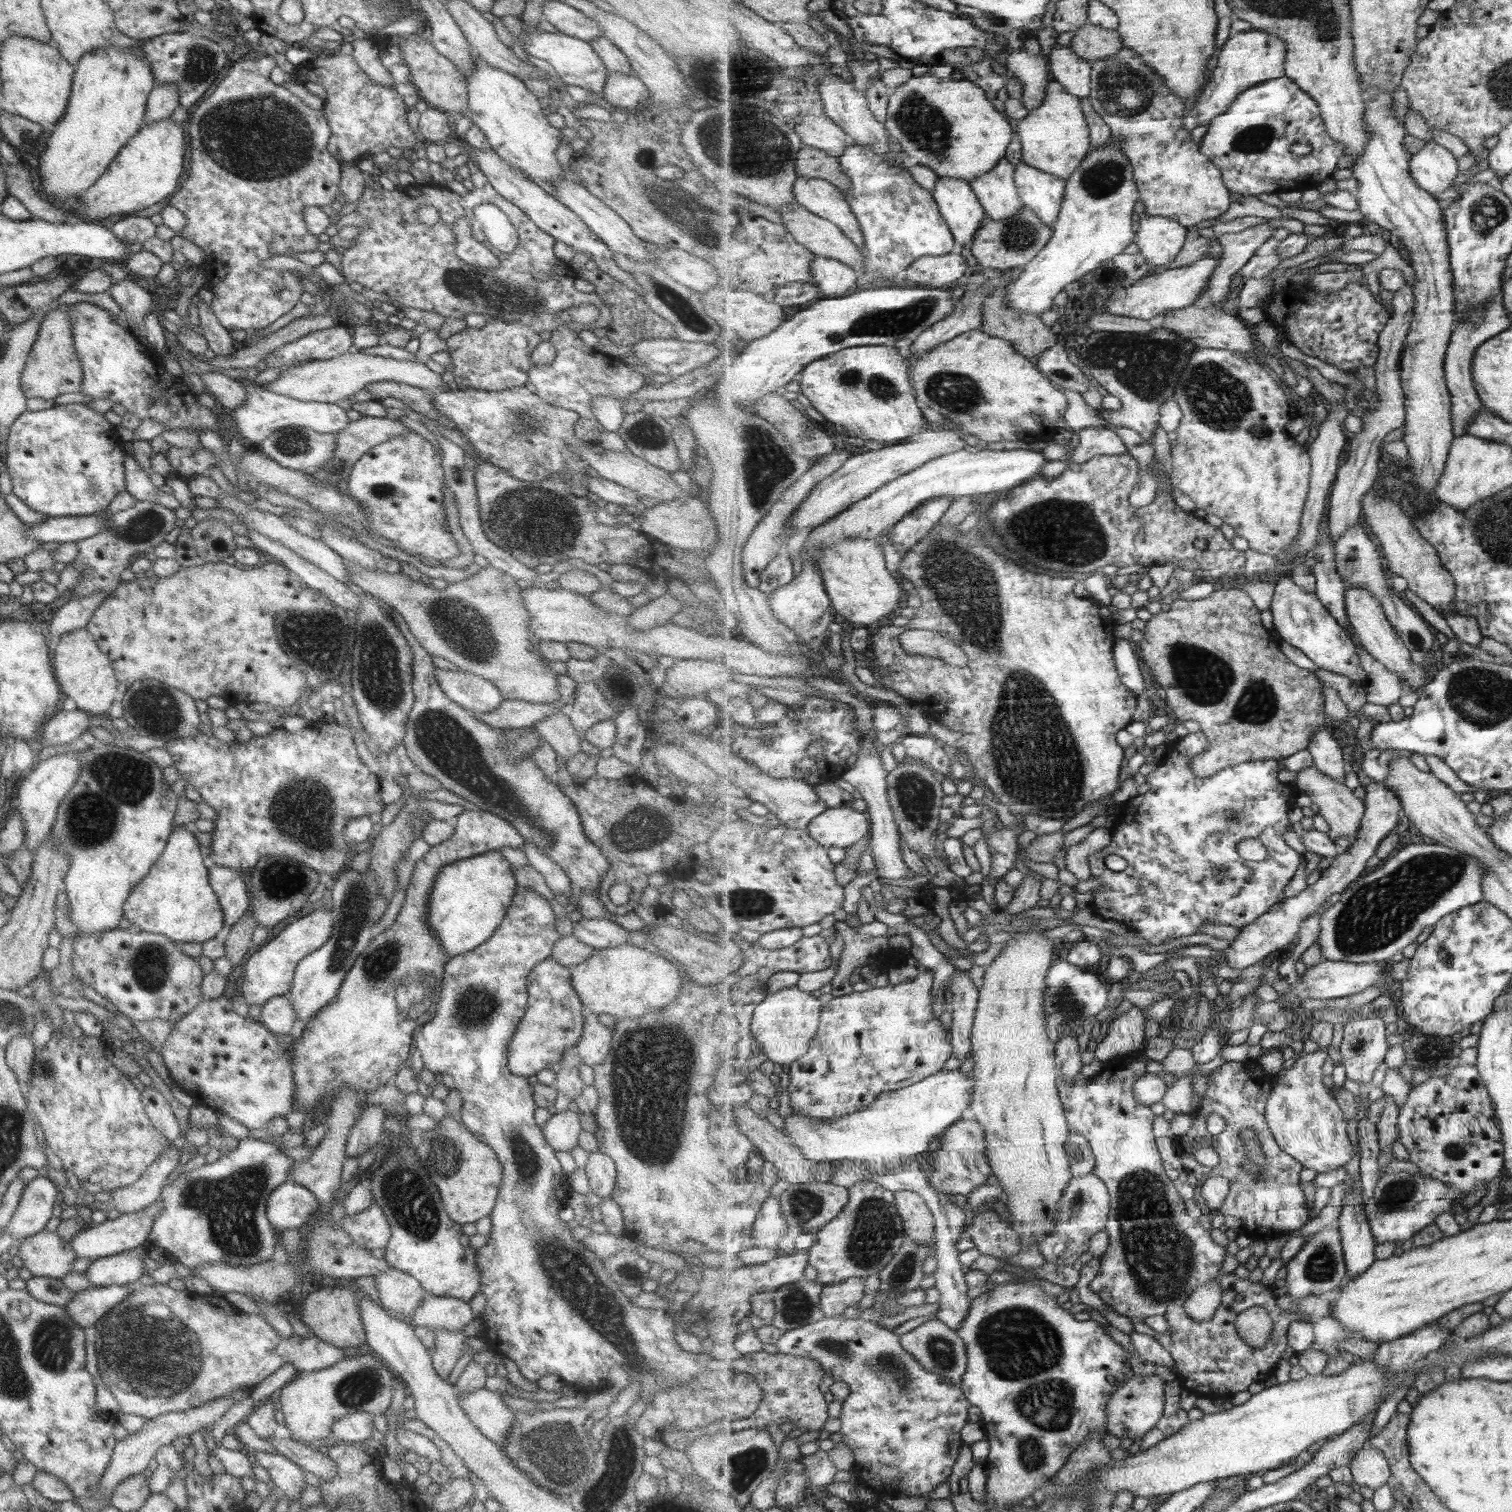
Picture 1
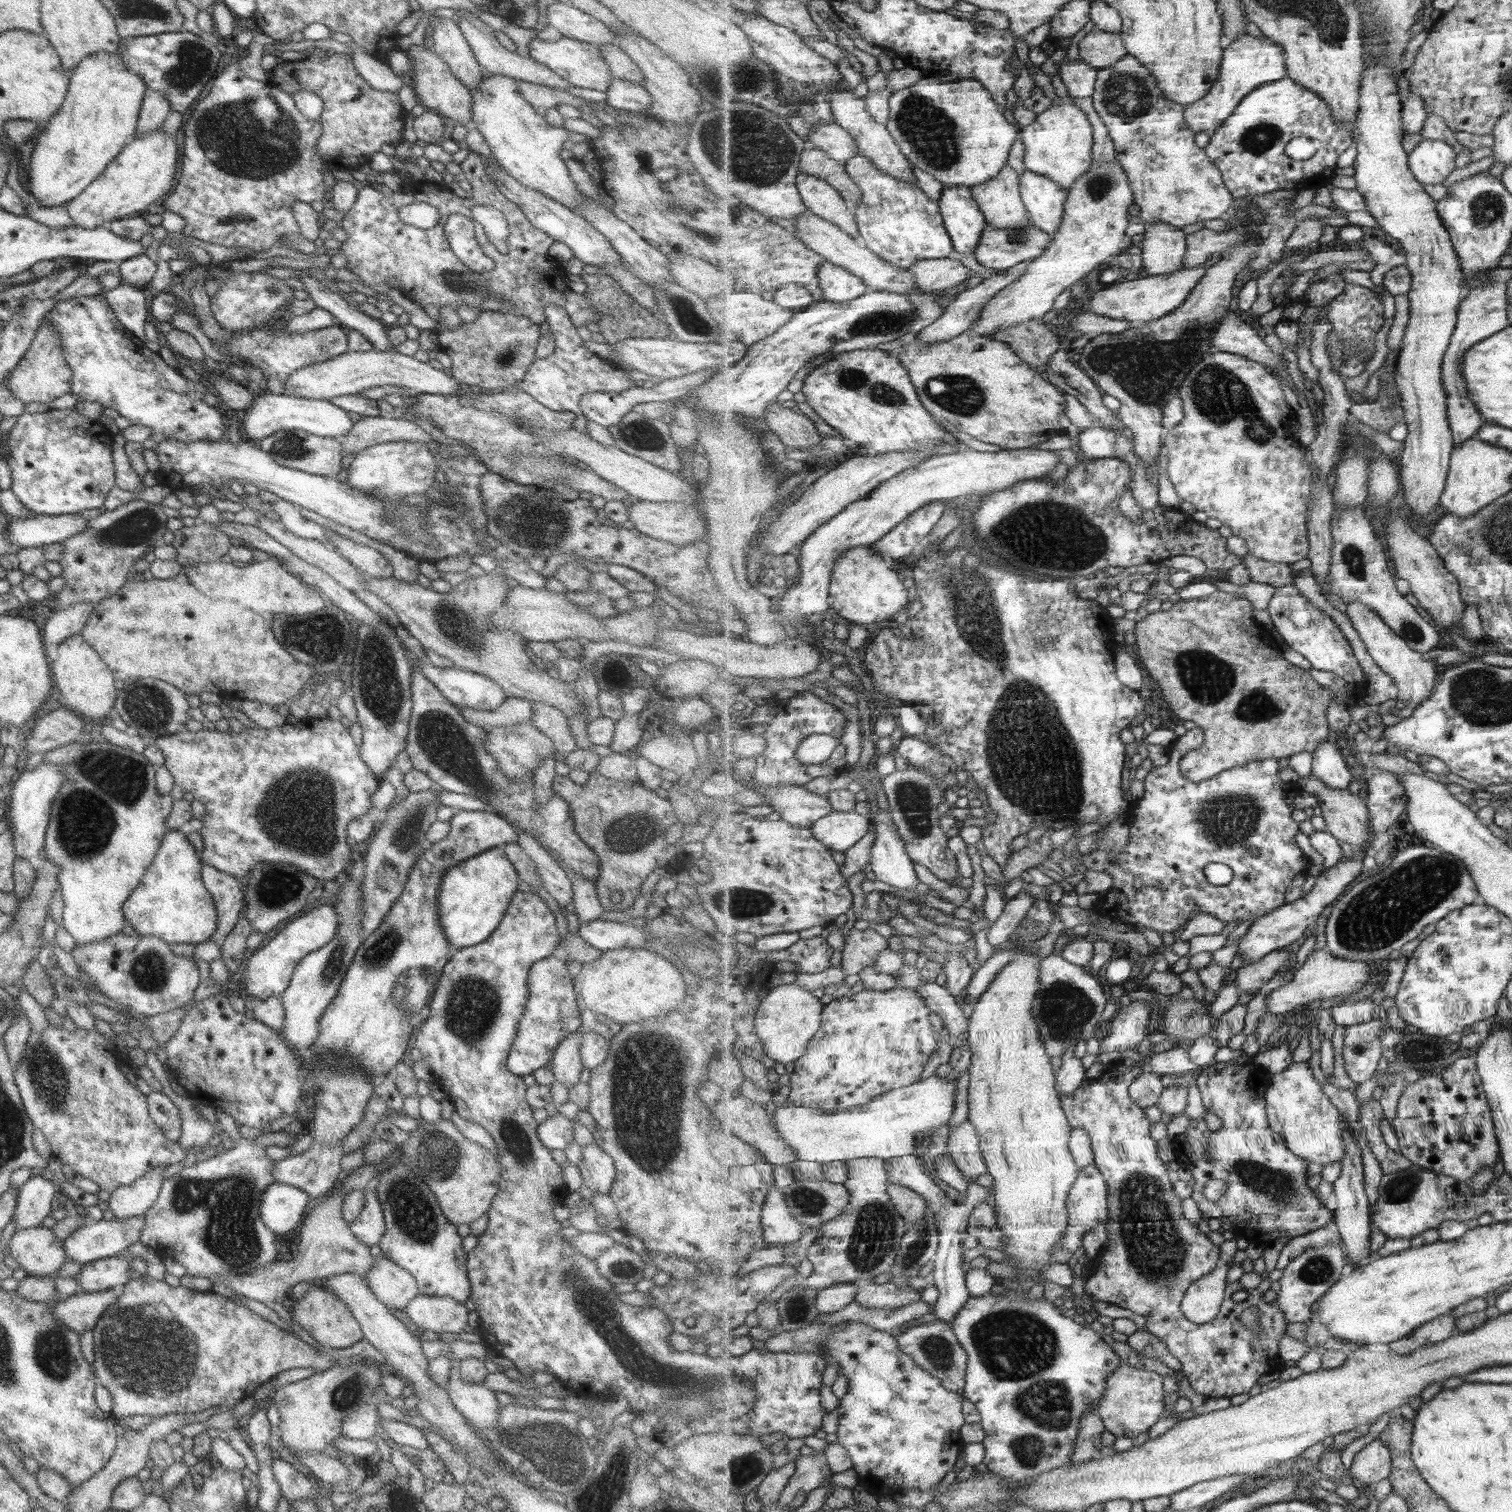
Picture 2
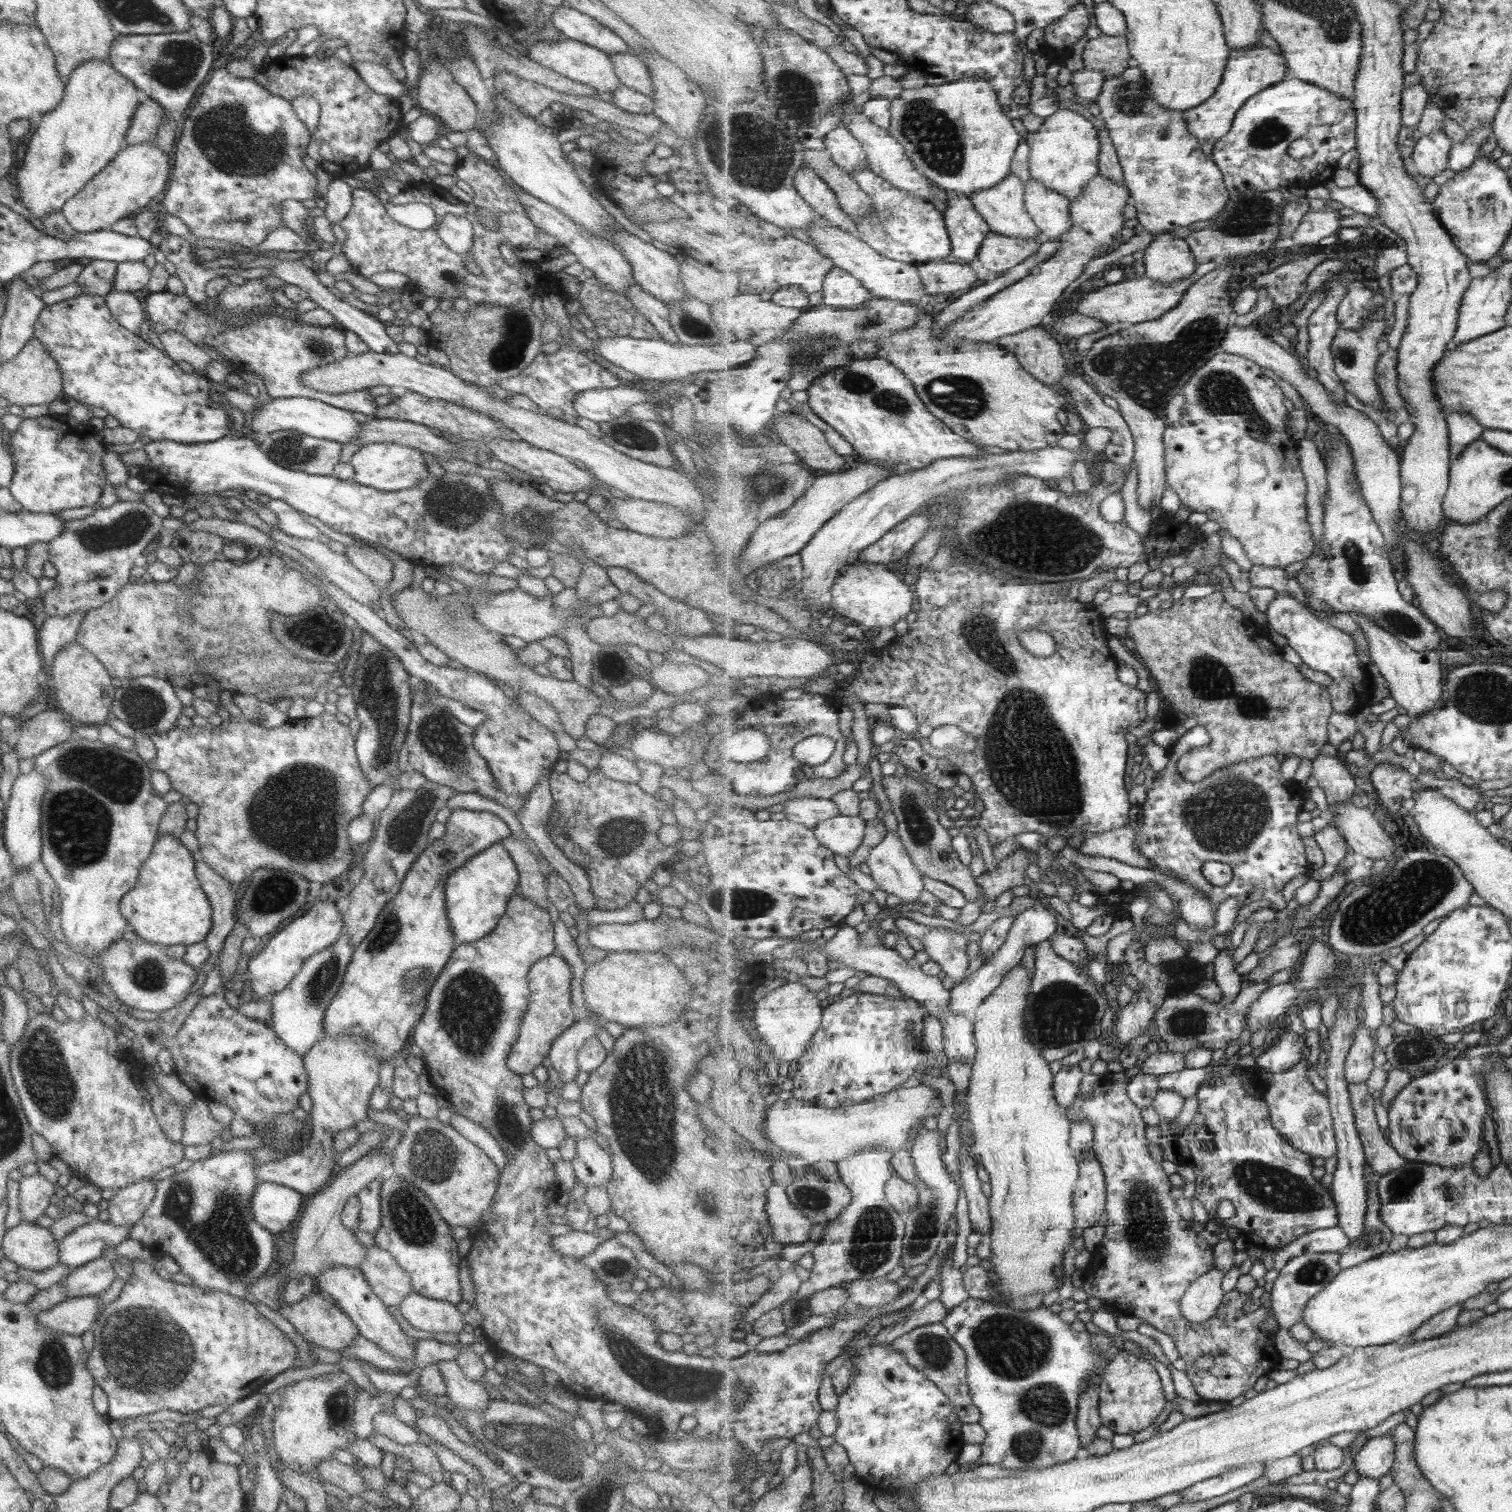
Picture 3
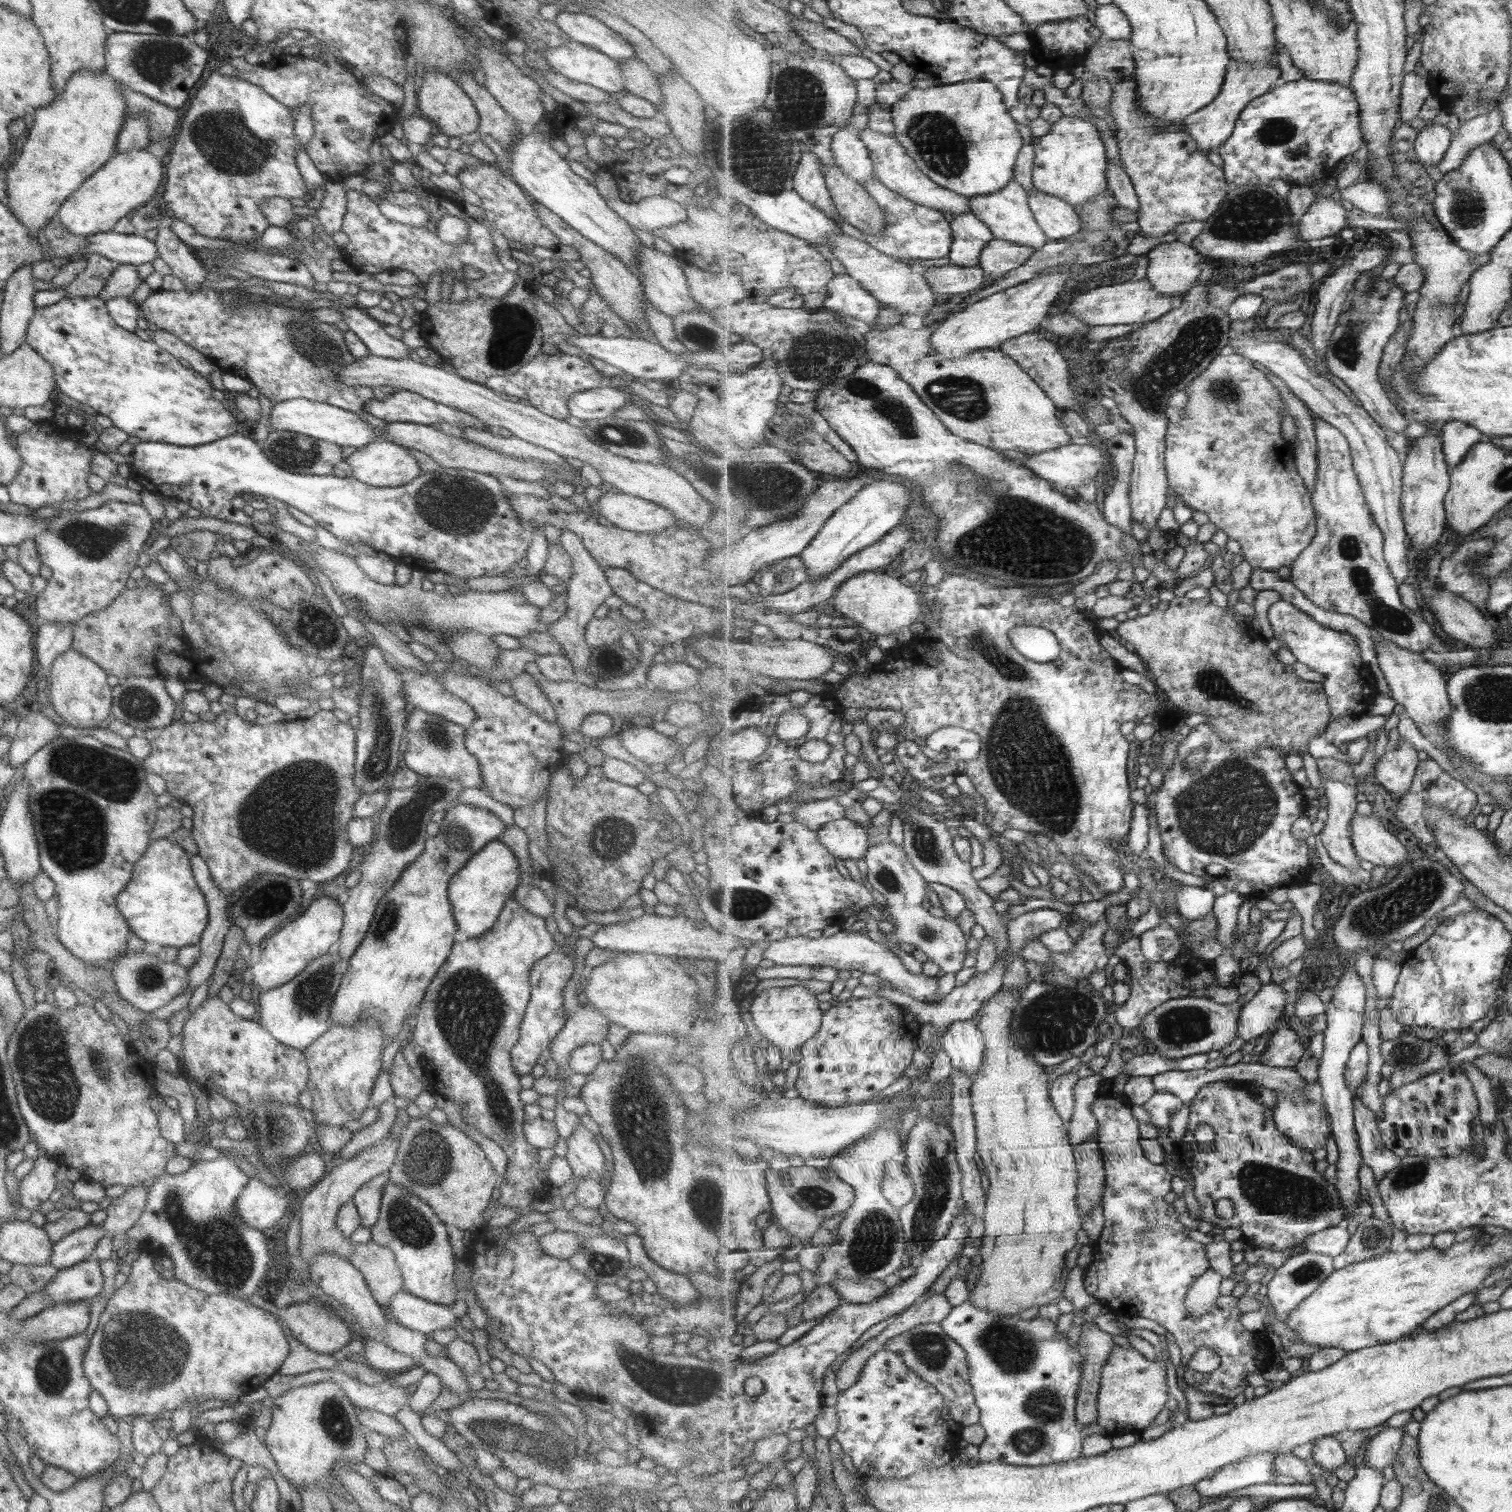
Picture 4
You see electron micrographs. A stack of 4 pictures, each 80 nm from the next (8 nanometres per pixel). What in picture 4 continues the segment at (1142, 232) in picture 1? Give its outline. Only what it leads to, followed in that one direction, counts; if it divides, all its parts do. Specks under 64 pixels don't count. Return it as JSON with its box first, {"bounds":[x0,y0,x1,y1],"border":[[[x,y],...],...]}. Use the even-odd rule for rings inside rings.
{"bounds":[1146,240,1208,302],"border":[[[1179,240],[1153,247],[1148,253],[1146,279],[1163,296],[1173,296],[1180,302],[1187,292],[1199,283],[1201,270],[1207,266],[1208,259],[1192,245]]]}

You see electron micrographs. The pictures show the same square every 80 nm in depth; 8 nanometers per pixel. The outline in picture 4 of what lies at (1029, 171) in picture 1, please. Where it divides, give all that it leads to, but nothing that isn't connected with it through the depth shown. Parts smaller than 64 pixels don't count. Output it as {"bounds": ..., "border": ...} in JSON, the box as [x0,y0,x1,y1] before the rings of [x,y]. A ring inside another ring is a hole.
{"bounds":[1028,187,1082,240],"border":[[[1037,187],[1031,190],[1028,200],[1035,220],[1050,240],[1063,240],[1082,231],[1079,209],[1069,201]]]}

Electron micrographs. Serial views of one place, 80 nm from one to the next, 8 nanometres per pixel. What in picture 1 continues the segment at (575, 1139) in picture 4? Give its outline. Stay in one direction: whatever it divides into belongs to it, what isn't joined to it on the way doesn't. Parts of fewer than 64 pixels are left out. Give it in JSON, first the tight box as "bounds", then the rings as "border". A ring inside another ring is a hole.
{"bounds":[583,1152,616,1199],"border":[[[588,1152],[588,1159],[583,1168],[588,1189],[593,1195],[601,1199],[609,1197],[616,1179],[614,1162],[600,1152]]]}

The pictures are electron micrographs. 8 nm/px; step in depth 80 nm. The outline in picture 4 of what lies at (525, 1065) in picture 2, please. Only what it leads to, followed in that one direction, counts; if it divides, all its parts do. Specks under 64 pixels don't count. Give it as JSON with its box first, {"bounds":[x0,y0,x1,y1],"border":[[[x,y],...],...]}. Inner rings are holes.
{"bounds":[510,948,574,1076],"border":[[[555,948],[549,954],[536,960],[528,972],[530,995],[525,1006],[523,1018],[518,1028],[518,1039],[511,1047],[510,1065],[515,1074],[523,1076],[535,1065],[541,1052],[547,1051],[553,1037],[561,1030],[566,1015],[563,1013],[562,990],[567,980],[573,974],[574,961],[572,957],[565,955],[561,949]]]}

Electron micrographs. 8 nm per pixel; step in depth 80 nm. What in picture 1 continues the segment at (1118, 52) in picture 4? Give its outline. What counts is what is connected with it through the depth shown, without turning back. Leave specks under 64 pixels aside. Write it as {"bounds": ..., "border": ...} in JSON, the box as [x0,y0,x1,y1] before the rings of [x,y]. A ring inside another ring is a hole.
{"bounds":[1069,23,1124,64],"border":[[[1087,23],[1074,33],[1069,45],[1080,57],[1093,64],[1122,51],[1124,43],[1118,30]]]}

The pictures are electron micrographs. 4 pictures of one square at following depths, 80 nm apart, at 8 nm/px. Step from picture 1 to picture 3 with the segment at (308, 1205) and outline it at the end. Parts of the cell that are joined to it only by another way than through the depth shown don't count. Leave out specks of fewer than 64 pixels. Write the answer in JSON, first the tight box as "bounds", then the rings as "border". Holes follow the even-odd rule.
{"bounds":[249,1182,303,1234],"border":[[[259,1182],[251,1195],[249,1202],[249,1212],[255,1224],[265,1228],[267,1232],[275,1234],[283,1232],[289,1224],[295,1225],[297,1212],[301,1208],[301,1198],[303,1196],[295,1190],[270,1182]]]}

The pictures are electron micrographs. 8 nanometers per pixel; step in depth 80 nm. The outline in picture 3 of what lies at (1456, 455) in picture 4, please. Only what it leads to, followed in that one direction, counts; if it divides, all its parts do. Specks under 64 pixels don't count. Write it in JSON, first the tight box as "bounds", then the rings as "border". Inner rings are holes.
{"bounds":[1446,411,1486,456],"border":[[[1461,411],[1447,414],[1446,419],[1450,428],[1450,449],[1453,456],[1460,455],[1471,443],[1481,439],[1486,429],[1472,414]]]}

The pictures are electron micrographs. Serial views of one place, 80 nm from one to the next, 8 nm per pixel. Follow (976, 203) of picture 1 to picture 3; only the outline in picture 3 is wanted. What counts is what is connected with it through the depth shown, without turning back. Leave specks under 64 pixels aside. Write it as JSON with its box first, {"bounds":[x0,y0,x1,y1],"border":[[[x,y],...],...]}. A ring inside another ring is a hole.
{"bounds":[944,191,991,264],"border":[[[953,191],[944,210],[955,258],[977,264],[983,242],[991,234],[990,224],[980,215],[970,195]]]}

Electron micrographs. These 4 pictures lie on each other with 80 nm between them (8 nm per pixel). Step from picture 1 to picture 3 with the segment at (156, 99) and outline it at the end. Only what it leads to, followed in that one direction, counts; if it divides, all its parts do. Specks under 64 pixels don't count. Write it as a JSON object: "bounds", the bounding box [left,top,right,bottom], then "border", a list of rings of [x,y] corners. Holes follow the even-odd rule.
{"bounds":[124,97,166,146],"border":[[[141,97],[124,136],[126,146],[155,140],[155,132],[161,125],[164,112],[166,110],[152,98]]]}

